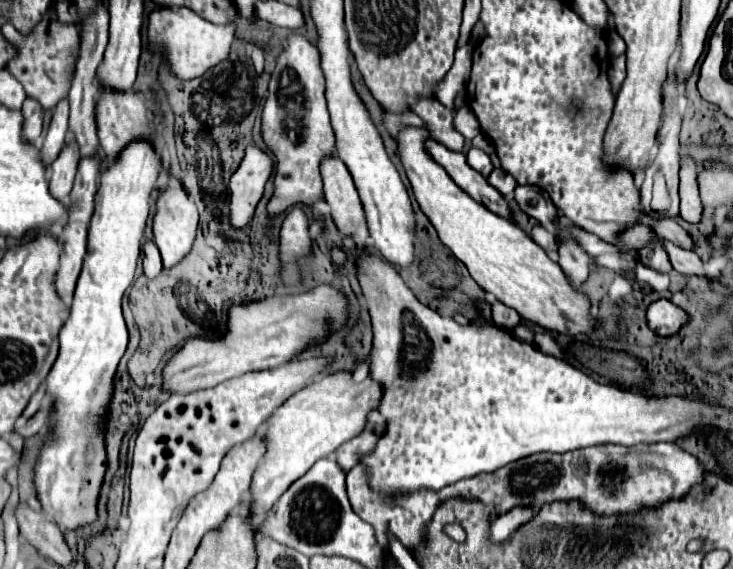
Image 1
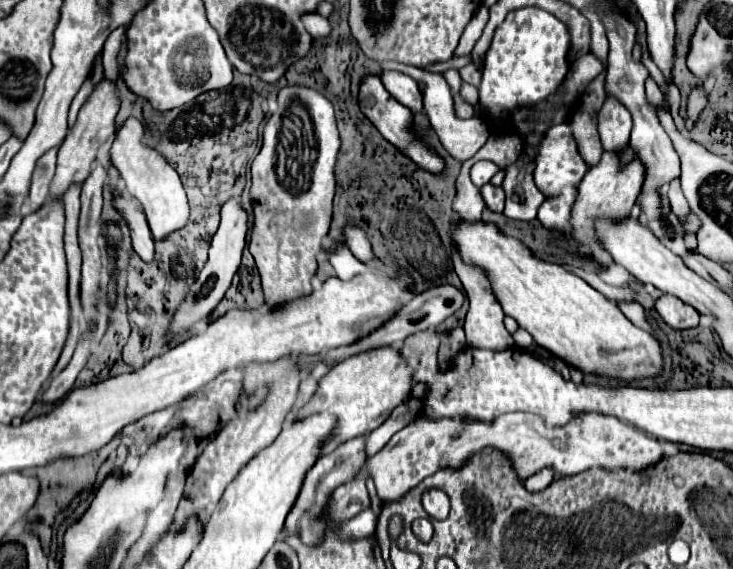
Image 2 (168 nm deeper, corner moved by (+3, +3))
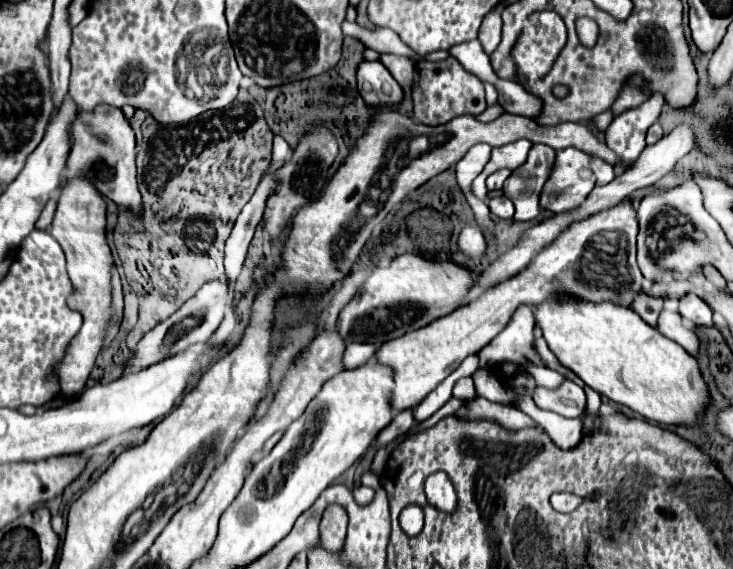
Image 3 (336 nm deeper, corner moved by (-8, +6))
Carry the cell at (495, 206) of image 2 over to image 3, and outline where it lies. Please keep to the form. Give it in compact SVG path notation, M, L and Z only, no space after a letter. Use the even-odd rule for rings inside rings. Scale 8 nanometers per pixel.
M494 196L494 198L490 198L488 206L490 206L492 214L496 214L498 218L512 218L514 216L514 204L506 196Z

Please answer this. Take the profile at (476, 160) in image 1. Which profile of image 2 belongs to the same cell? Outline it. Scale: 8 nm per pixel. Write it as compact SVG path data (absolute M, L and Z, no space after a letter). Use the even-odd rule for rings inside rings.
M479 161L473 169L471 169L471 179L477 187L483 187L485 183L491 181L491 177L499 171L499 167L491 161Z

